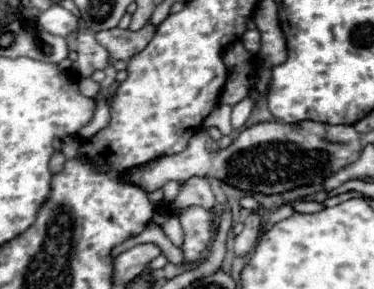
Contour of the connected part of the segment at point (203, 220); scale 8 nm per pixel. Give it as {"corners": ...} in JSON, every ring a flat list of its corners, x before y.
{"corners":[[197,207,185,209,185,213,181,213,181,227,185,231,185,241,181,249,185,255,185,263,197,261,201,251,211,243,211,217,211,211]]}

